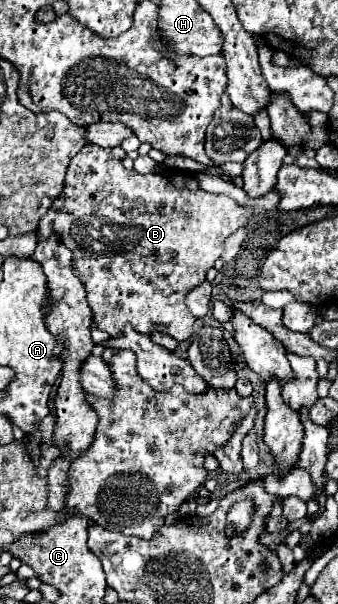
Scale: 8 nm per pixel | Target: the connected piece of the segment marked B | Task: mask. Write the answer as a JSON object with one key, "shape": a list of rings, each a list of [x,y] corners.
{"shape":[[[86,145],[82,147],[82,151],[70,161],[68,171],[66,171],[66,189],[62,191],[62,197],[58,197],[58,201],[54,201],[54,205],[50,207],[50,211],[42,217],[38,231],[42,237],[58,237],[62,241],[64,237],[64,245],[72,251],[72,269],[74,273],[80,277],[82,285],[86,287],[88,293],[88,305],[94,313],[94,323],[98,329],[106,331],[110,337],[122,337],[122,329],[126,325],[130,325],[134,331],[138,333],[154,333],[154,331],[162,331],[172,335],[176,341],[184,341],[194,333],[194,321],[196,317],[190,313],[190,309],[184,303],[186,293],[196,287],[202,279],[206,279],[206,271],[214,265],[214,261],[222,255],[224,251],[224,241],[238,231],[242,225],[246,225],[252,217],[252,209],[236,203],[232,197],[228,195],[216,195],[216,193],[208,193],[200,189],[198,179],[192,173],[186,171],[178,171],[178,169],[162,169],[160,173],[148,173],[148,175],[138,175],[136,171],[128,171],[120,159],[114,159],[110,155],[110,149],[98,147],[98,145]]]}

